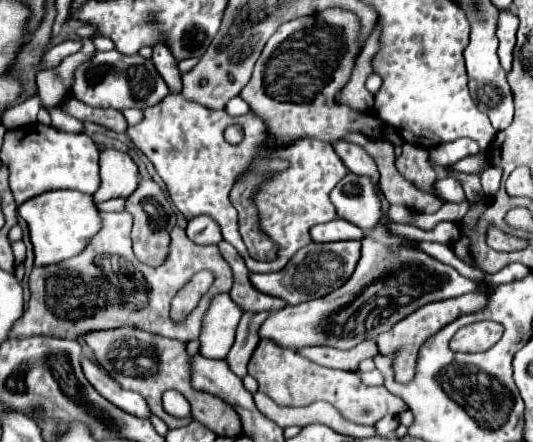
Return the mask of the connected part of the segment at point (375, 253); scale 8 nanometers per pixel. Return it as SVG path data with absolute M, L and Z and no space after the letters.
M383 227L367 231L367 237L363 237L361 243L363 243L361 259L357 263L355 273L351 275L351 279L345 285L341 285L339 289L335 289L329 295L319 297L315 301L305 301L303 305L295 305L295 307L287 305L285 309L271 313L259 329L259 337L273 339L277 345L291 347L291 349L303 349L309 345L329 345L329 347L337 347L337 349L351 349L363 339L375 341L377 335L391 329L391 325L395 325L395 321L401 321L403 317L407 317L409 313L413 313L415 309L419 309L427 303L461 297L465 293L491 295L495 291L495 285L485 283L485 281L467 279L451 265L445 265L421 251L397 247L397 237L387 237L387 231Z

